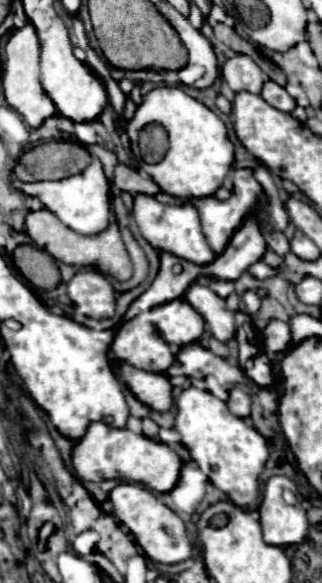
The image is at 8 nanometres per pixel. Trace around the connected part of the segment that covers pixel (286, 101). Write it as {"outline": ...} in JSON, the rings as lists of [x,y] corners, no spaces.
{"outline":[[[266,80],[266,82],[264,82],[264,86],[262,86],[262,98],[264,98],[270,106],[274,106],[274,108],[278,108],[278,110],[282,110],[282,112],[292,112],[294,106],[296,106],[294,98],[292,98],[282,86],[278,86],[278,84],[272,82],[272,80]]]}

